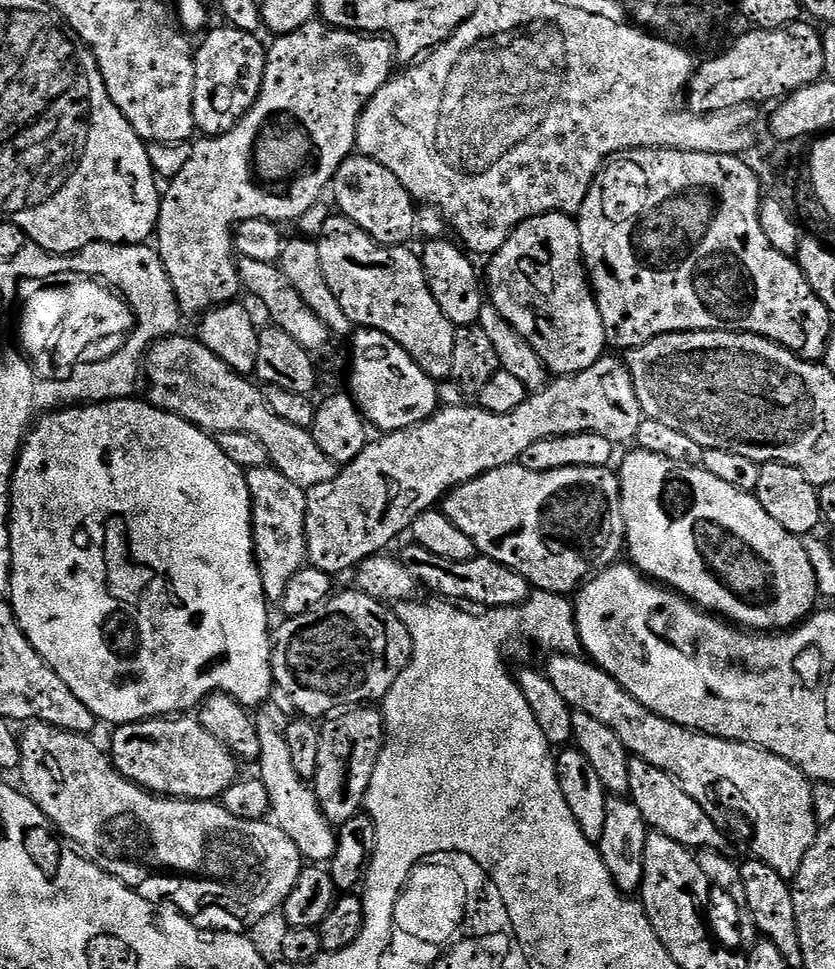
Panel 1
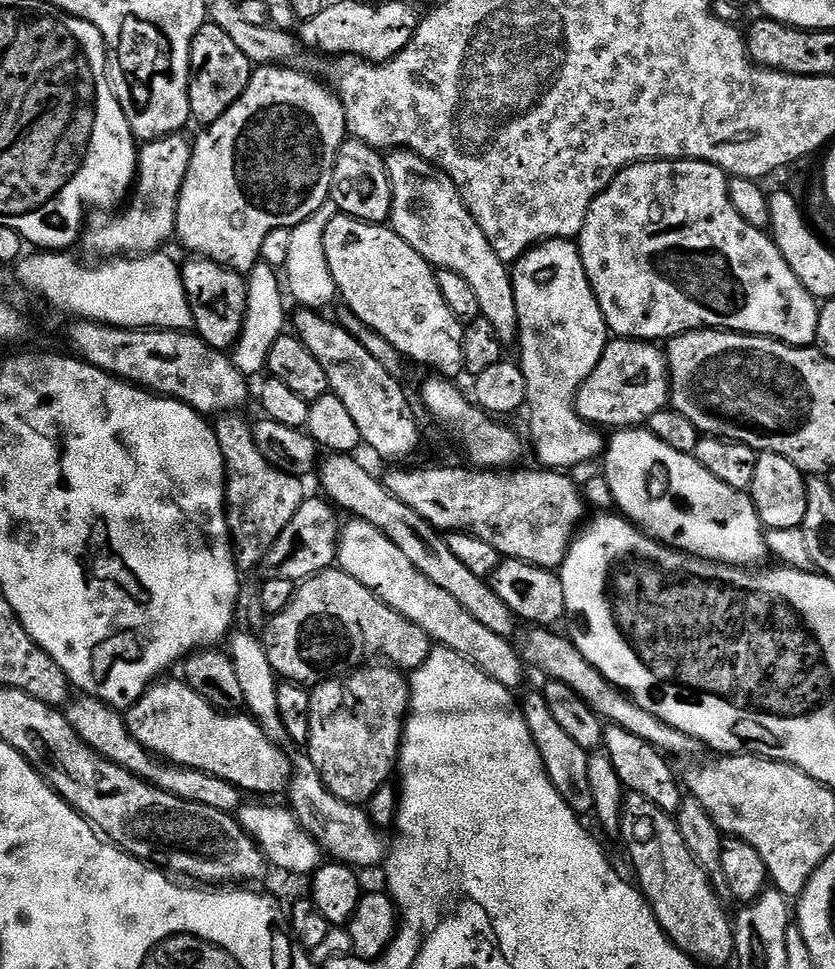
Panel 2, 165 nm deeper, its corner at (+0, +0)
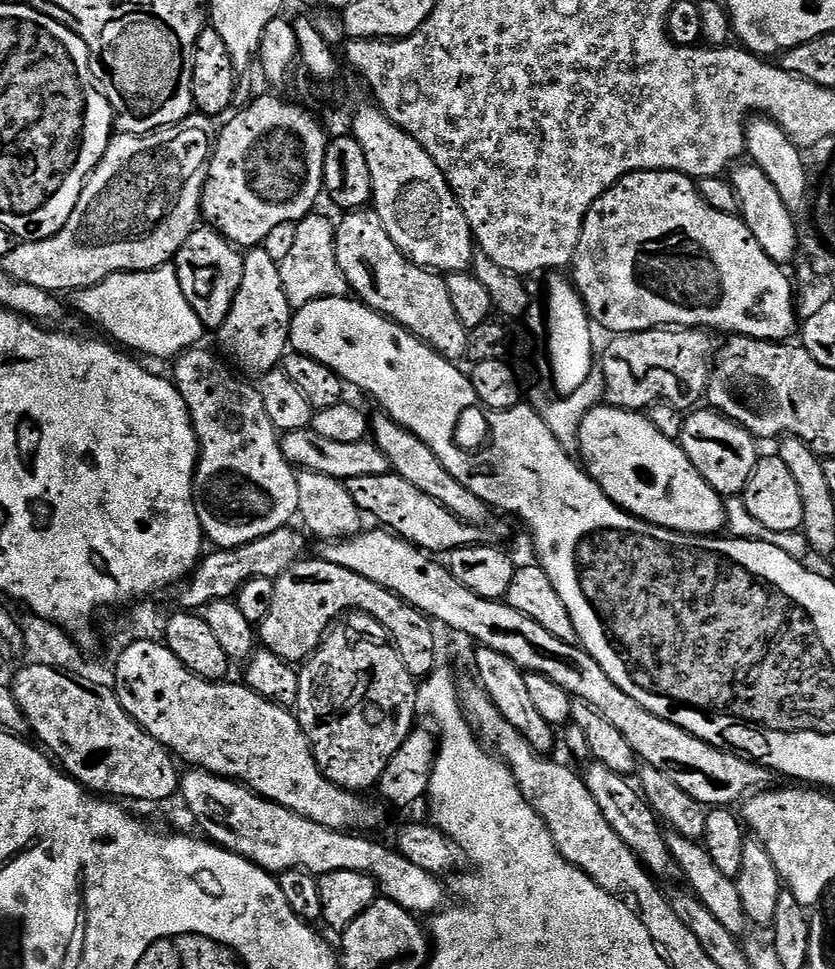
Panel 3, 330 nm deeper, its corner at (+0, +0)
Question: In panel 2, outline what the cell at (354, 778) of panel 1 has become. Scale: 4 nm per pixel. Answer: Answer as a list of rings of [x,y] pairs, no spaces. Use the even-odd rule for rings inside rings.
[[[391,666],[364,667],[357,667],[348,674],[353,676],[325,680],[311,689],[310,734],[306,745],[306,754],[314,762],[314,770],[318,770],[330,794],[361,806],[367,805],[374,790],[389,783],[397,771],[400,741],[404,739],[404,725],[410,707],[409,681],[397,669]]]

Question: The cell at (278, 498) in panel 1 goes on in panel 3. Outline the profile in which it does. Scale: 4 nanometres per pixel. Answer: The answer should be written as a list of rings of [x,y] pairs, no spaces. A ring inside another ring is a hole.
[[[204,346],[189,348],[175,357],[170,373],[188,407],[196,438],[200,441],[200,460],[196,463],[196,509],[207,543],[222,548],[241,548],[274,530],[289,527],[300,510],[298,472],[280,449],[280,436],[262,406],[260,389],[224,365]]]

